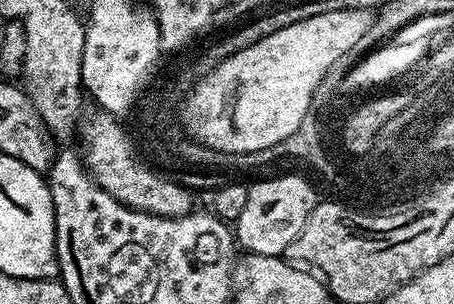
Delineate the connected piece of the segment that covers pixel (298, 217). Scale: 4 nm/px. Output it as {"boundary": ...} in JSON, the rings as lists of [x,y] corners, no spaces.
{"boundary":[[[273,176],[258,184],[250,183],[247,206],[235,222],[236,243],[249,254],[281,256],[288,253],[318,202],[319,195],[312,182],[301,176]]]}

